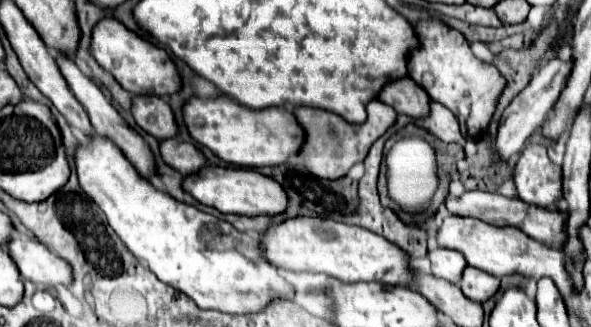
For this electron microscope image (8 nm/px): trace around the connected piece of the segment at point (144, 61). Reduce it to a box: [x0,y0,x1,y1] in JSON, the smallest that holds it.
[90,16,180,96]

